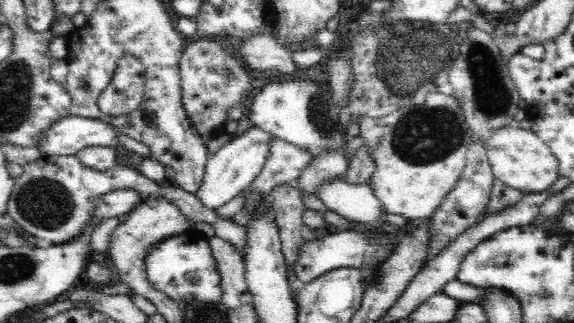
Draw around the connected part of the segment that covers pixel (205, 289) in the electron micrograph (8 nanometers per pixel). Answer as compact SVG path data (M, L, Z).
M187 230L180 236L173 234L169 238L163 238L161 242L147 248L143 263L147 281L169 299L175 299L179 304L189 301L219 304L221 278L211 247L205 238L196 236L192 230Z

